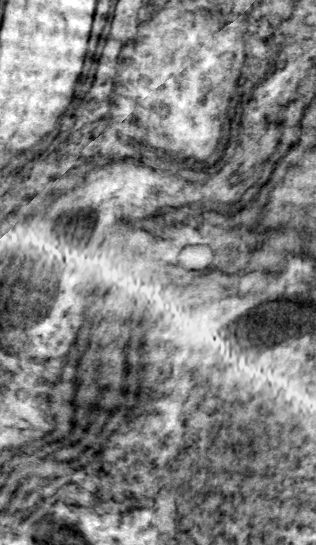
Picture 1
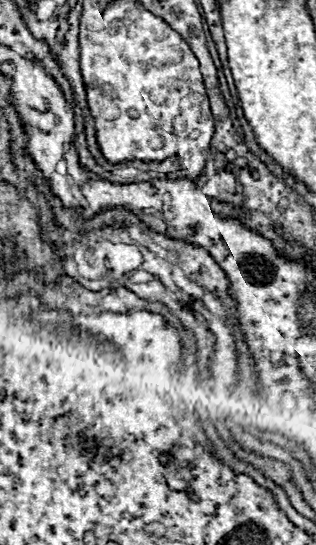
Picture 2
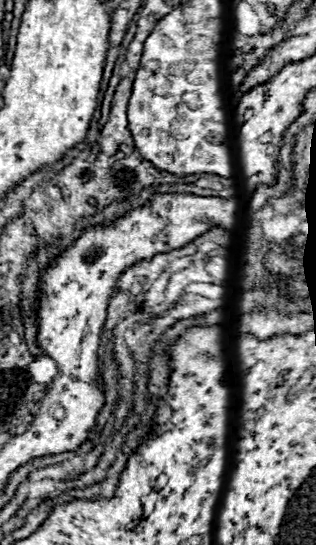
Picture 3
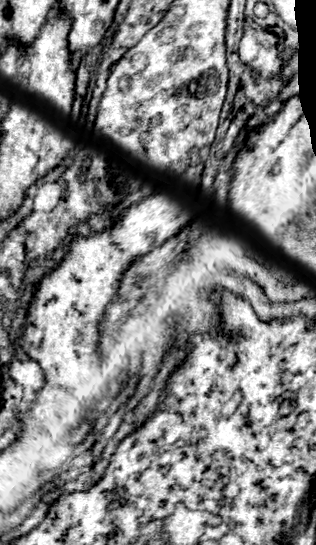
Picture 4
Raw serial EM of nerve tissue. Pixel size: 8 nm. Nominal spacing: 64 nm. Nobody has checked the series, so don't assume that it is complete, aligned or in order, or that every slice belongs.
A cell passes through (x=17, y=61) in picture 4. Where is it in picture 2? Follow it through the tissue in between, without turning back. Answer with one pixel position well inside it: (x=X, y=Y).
(x=273, y=54)

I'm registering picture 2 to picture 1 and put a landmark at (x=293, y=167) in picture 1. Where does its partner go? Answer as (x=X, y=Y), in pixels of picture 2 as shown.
(x=28, y=182)

